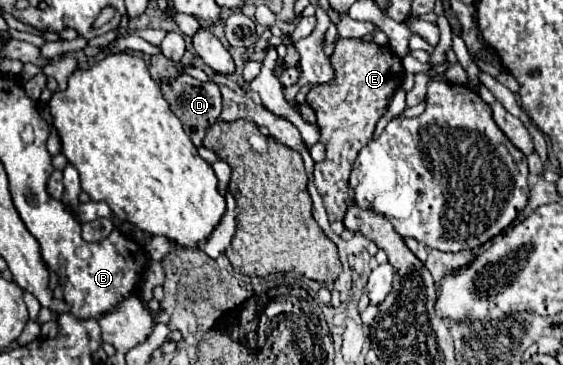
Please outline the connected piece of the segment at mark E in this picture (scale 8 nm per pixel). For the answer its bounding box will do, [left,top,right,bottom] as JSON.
[306,40,404,222]

